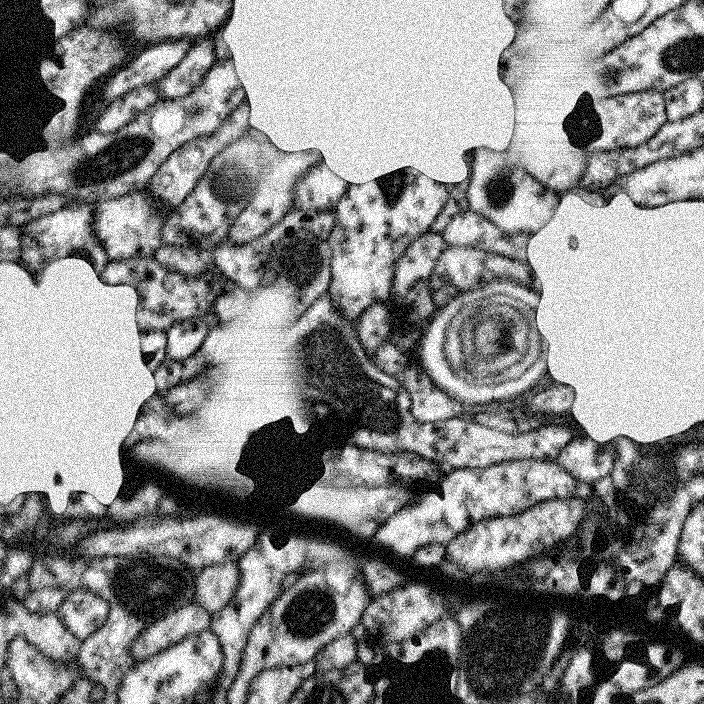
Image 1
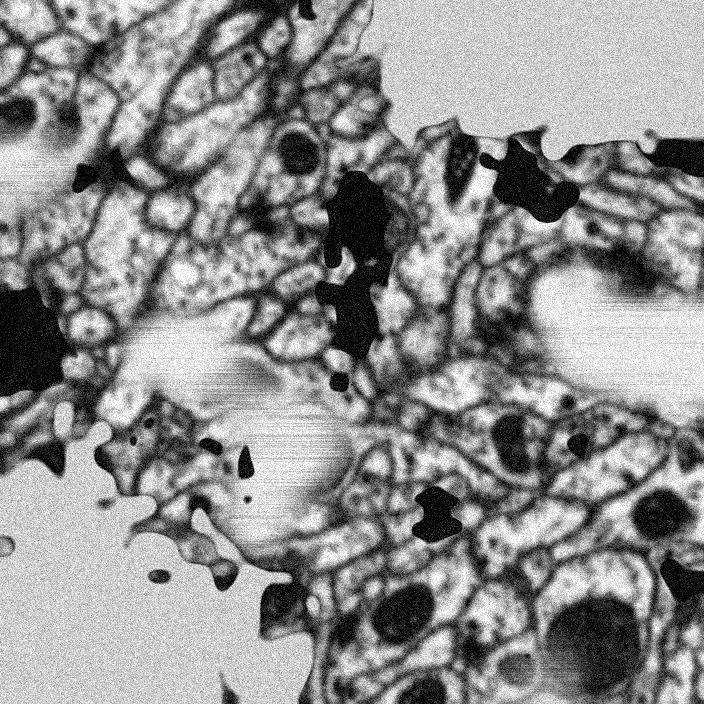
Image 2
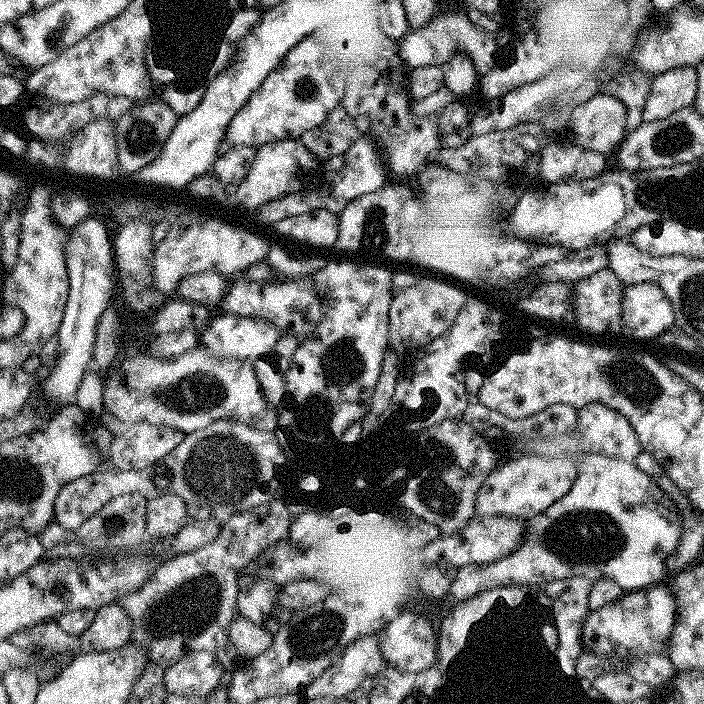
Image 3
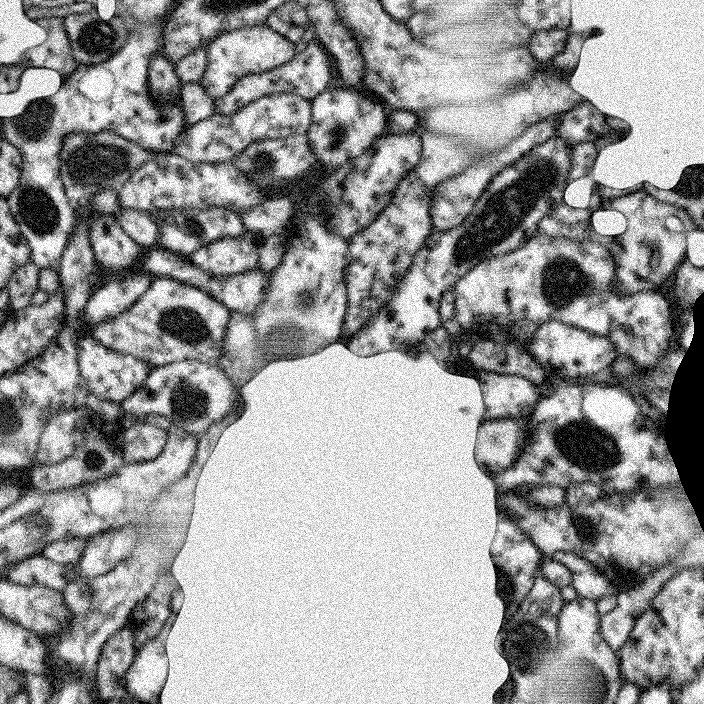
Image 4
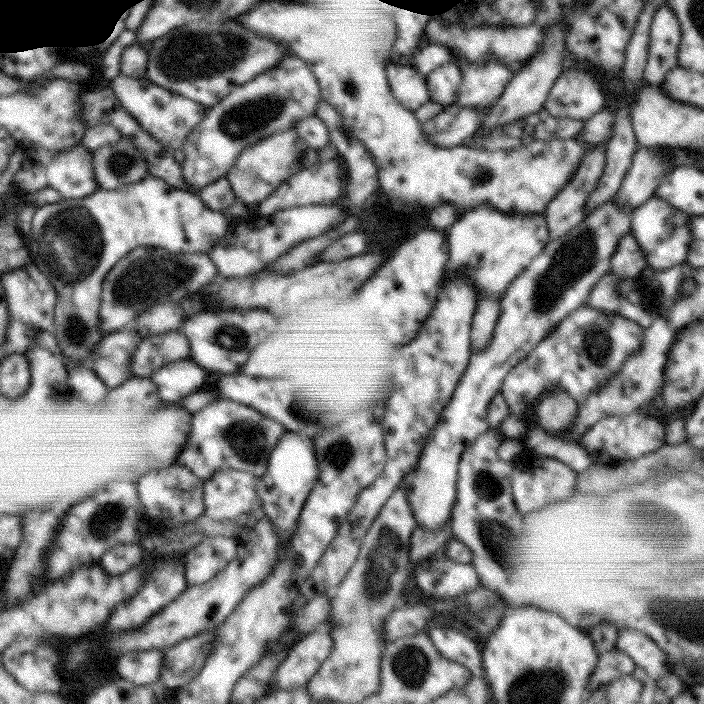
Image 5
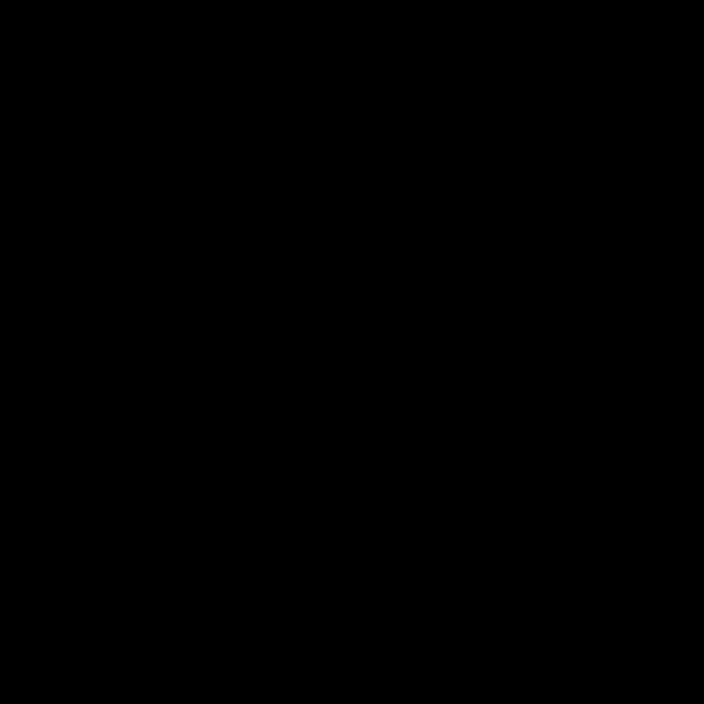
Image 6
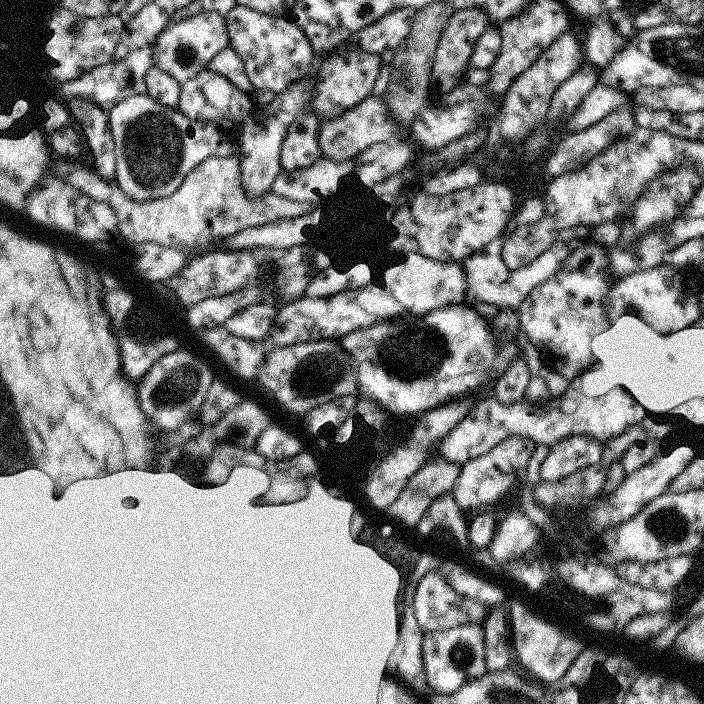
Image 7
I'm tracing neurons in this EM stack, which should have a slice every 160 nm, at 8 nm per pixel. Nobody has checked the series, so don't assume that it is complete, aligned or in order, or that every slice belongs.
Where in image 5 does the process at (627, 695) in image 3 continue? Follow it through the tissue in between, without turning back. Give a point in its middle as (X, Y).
(646, 654)

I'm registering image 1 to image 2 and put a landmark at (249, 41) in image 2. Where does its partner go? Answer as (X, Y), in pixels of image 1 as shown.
(194, 60)

